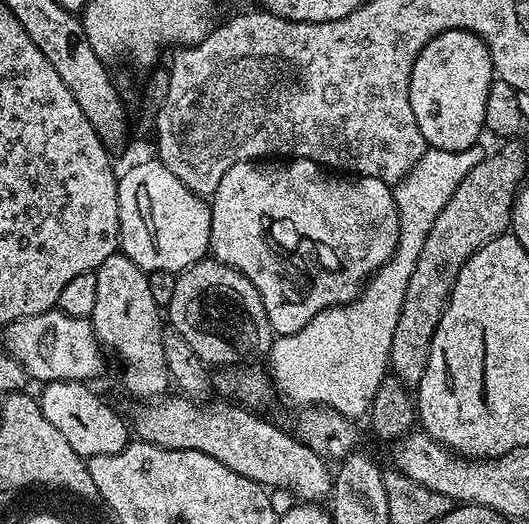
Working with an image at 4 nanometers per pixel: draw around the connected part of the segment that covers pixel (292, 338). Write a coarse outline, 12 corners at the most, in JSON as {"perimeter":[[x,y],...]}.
{"perimeter":[[486,148],[426,149],[393,187],[395,253],[269,348],[298,408],[368,416],[431,225]]}

